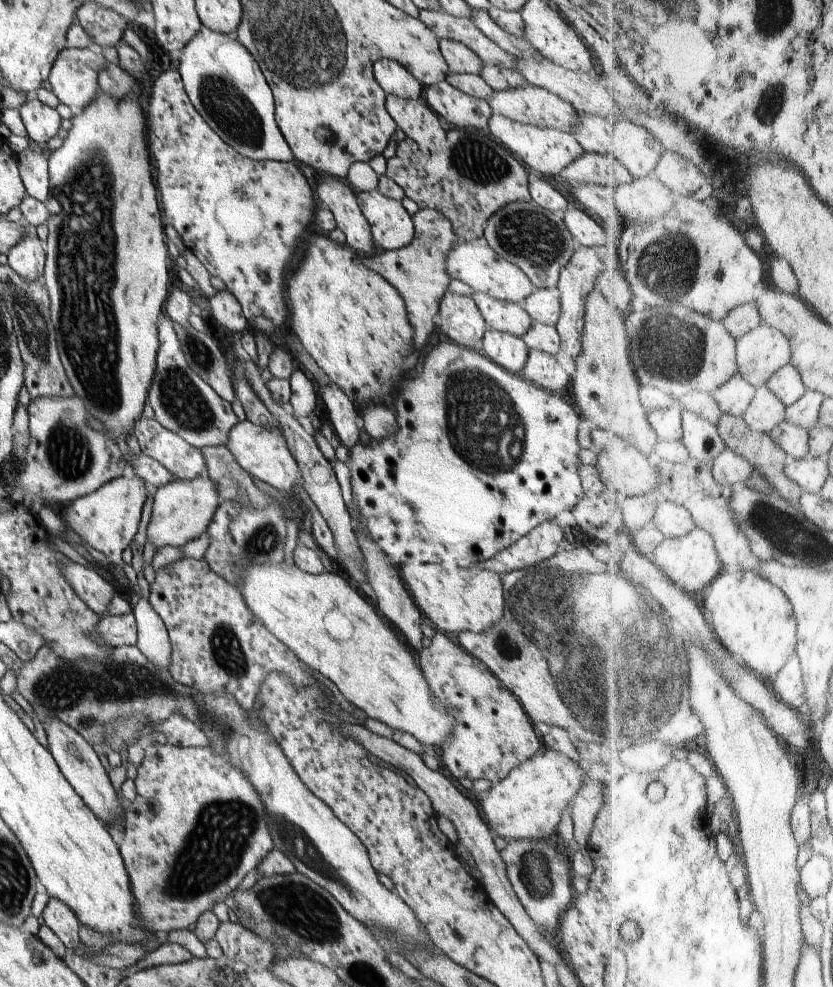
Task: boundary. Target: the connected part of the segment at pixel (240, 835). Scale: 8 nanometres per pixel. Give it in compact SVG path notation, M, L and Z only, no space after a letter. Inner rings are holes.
M149 741L144 744L144 760L138 766L138 774L136 774L136 800L127 804L125 811L125 836L122 840L122 846L119 847L120 855L122 856L125 868L130 880L130 888L136 900L136 914L140 921L152 930L156 935L167 935L174 930L189 929L192 924L198 922L198 918L204 912L212 911L212 908L223 902L227 896L232 895L234 890L237 890L245 876L256 870L262 860L272 852L274 840L270 830L268 830L268 812L266 806L260 798L260 794L254 790L252 782L248 780L248 776L244 776L236 766L230 764L228 752L218 754L214 752L210 746L208 747L180 747L172 746L172 744L159 744Z

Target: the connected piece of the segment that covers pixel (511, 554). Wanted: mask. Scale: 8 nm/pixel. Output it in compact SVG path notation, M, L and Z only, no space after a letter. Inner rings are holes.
M546 521L521 536L514 544L496 553L488 567L499 575L548 561L557 552L563 539L560 526L554 521Z

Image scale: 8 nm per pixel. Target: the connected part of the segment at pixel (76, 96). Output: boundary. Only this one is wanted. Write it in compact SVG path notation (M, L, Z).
M88 48L62 49L49 72L52 92L77 115L94 100L98 92L98 74L106 63L102 54Z

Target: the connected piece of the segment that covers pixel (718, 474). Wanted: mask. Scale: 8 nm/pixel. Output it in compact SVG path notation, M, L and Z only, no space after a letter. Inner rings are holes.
M728 448L728 452L724 452L722 456L719 456L714 465L715 477L722 484L732 484L732 486L750 480L754 476L754 470L756 470L756 466L751 460L738 454L732 448Z

